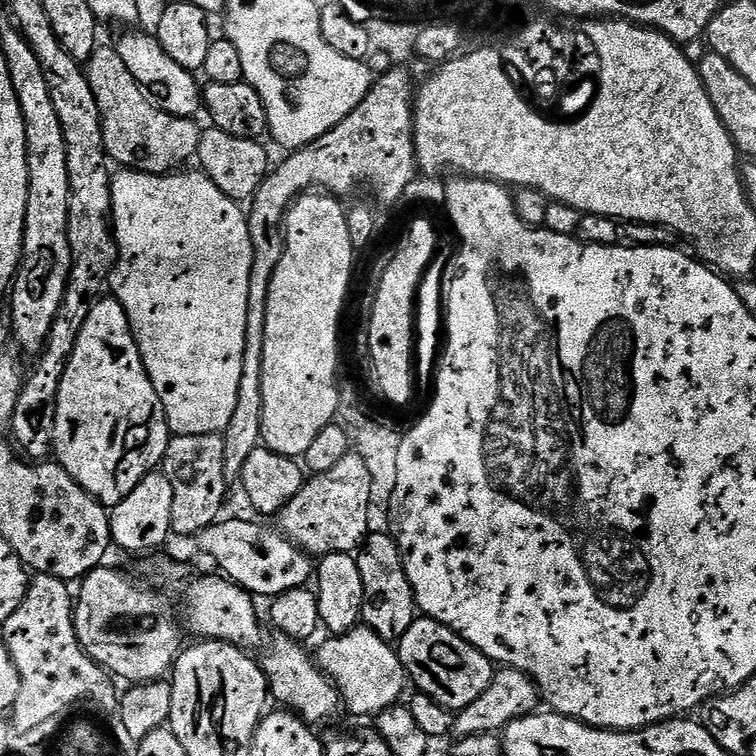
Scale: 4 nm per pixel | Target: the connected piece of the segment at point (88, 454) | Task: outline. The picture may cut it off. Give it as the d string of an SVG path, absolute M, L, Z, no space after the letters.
M101 298L90 310L86 322L82 326L82 334L78 334L78 342L74 342L74 354L70 354L70 362L66 362L66 374L62 374L62 386L58 386L58 406L56 407L56 417L54 418L54 456L63 468L77 480L85 490L101 504L105 506L115 506L142 482L142 478L150 472L155 472L164 463L164 455L168 449L170 433L166 414L162 406L162 398L158 398L158 390L154 390L154 382L146 374L146 366L142 362L142 354L136 345L134 334L130 330L130 318L126 318L126 310L122 310L122 302L115 298Z

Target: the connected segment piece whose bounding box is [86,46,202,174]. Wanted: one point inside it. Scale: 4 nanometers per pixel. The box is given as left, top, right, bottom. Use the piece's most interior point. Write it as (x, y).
(140, 137)

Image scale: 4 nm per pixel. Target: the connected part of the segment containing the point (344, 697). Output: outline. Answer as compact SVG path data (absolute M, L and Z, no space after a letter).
M363 626L327 638L329 640L320 649L315 649L314 659L316 665L336 685L345 709L349 708L356 716L372 718L377 712L391 708L401 699L400 695L406 685L406 673L399 651L389 641Z

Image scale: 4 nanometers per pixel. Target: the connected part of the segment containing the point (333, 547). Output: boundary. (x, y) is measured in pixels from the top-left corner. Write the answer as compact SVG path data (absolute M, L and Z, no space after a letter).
M350 450L331 470L317 472L278 514L279 531L313 558L335 552L355 553L370 532L366 512L370 501L370 473L359 452Z

